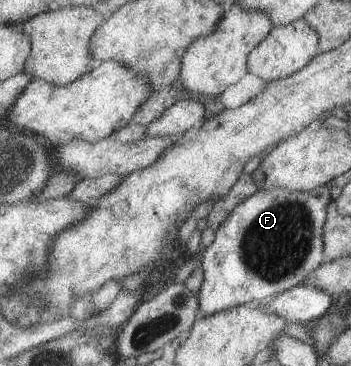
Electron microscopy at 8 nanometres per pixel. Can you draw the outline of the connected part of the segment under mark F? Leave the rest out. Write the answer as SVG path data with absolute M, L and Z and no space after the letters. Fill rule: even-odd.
M325 185L306 192L279 188L257 190L257 193L244 199L237 207L233 207L225 221L214 229L212 243L202 251L203 279L196 294L197 309L202 311L205 317L209 317L228 307L267 301L273 295L299 285L315 267L326 261L321 231L325 221L325 207L329 201L331 201L329 188Z

